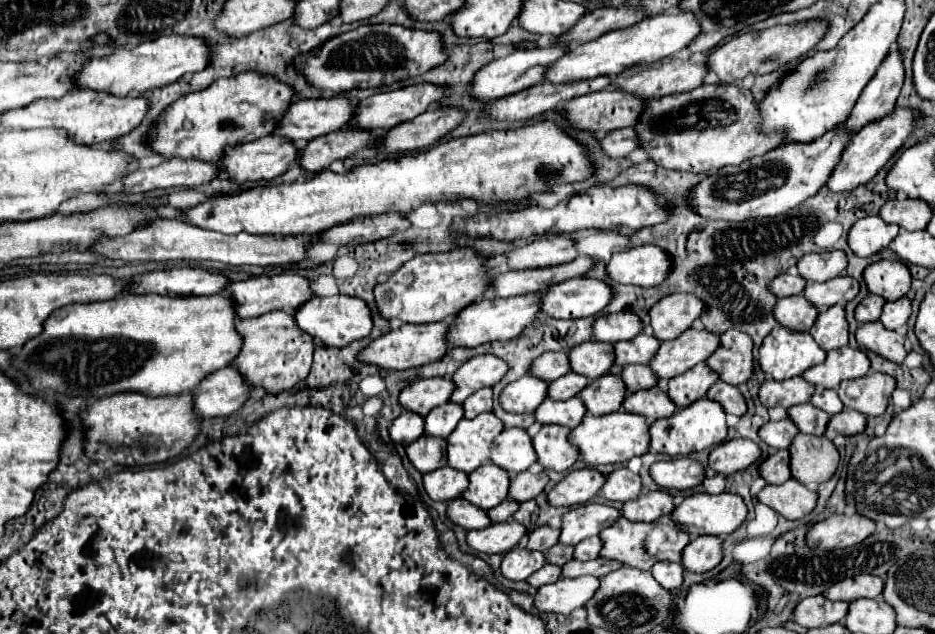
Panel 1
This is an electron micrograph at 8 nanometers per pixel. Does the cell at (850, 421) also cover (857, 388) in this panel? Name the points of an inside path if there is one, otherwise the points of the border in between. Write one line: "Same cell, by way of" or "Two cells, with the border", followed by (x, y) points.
Two cells, with the border (844, 408), (860, 412), (862, 415), (868, 416), (870, 419)

